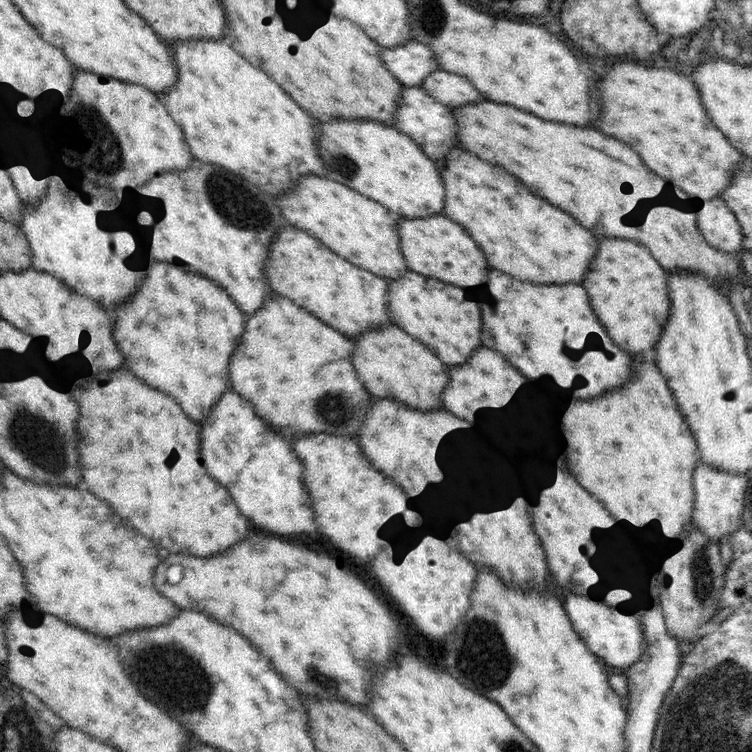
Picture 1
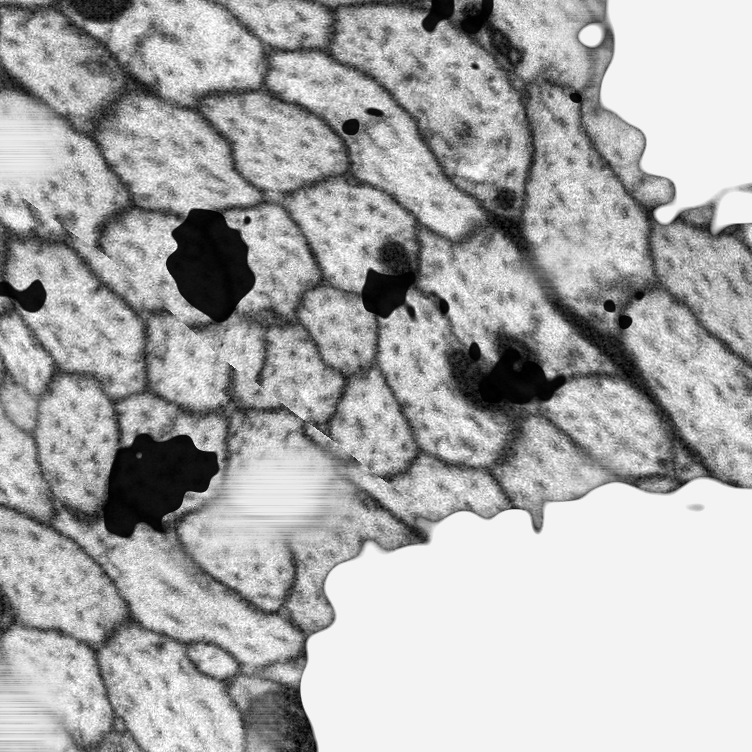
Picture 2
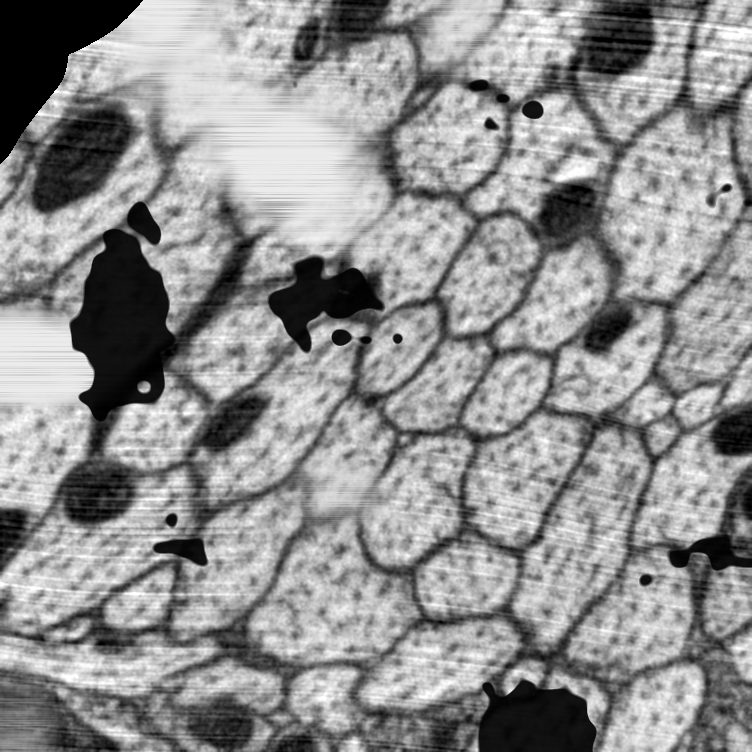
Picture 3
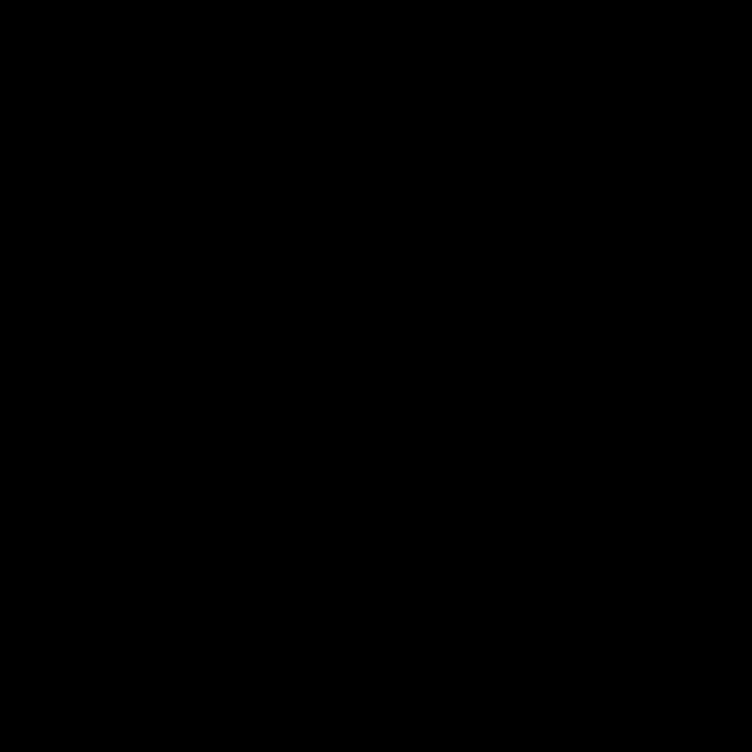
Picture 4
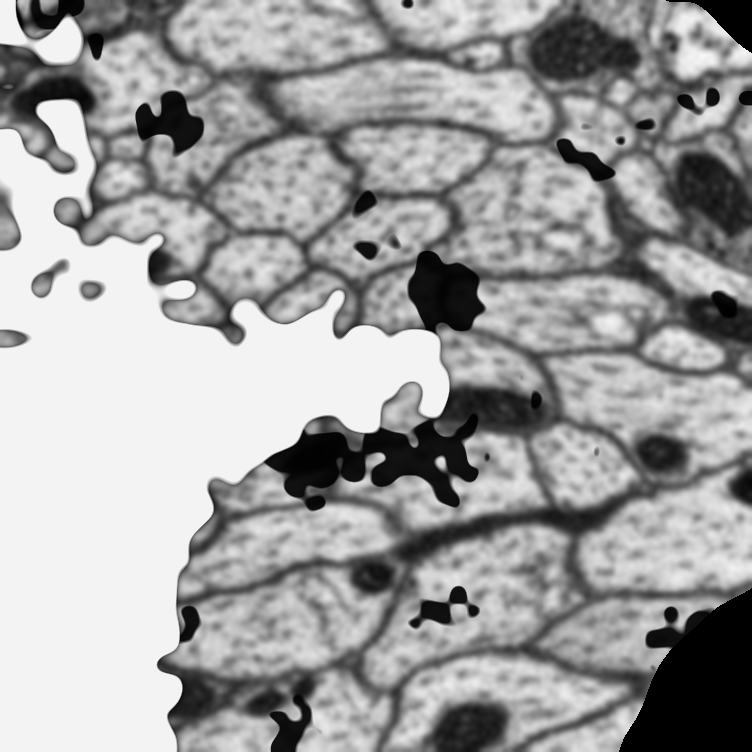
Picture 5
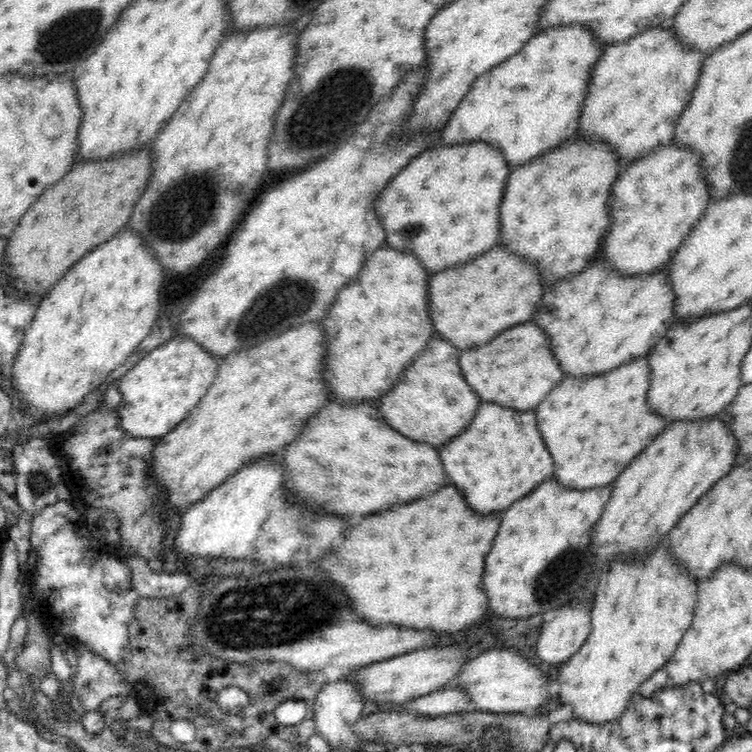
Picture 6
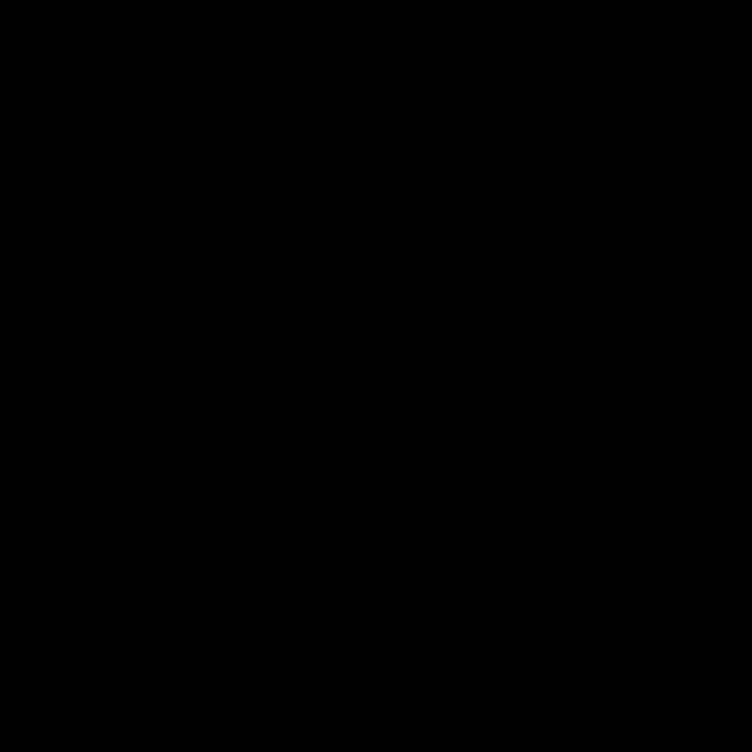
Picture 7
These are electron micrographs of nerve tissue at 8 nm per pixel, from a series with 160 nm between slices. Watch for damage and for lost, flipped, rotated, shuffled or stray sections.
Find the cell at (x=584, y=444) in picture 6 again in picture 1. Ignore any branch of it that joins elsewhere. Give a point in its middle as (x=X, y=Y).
(x=526, y=237)

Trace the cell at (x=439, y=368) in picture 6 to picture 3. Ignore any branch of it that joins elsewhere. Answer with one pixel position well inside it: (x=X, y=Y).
(x=354, y=450)

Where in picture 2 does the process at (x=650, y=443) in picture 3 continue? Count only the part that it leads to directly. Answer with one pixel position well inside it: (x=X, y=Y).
(x=19, y=408)

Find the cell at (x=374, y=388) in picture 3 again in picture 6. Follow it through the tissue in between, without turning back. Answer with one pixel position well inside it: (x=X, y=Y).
(x=468, y=307)

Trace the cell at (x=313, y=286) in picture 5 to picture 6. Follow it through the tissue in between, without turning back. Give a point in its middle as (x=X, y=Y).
(x=519, y=371)

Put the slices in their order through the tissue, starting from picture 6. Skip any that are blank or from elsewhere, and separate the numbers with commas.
6, 2, 5, 3, 1

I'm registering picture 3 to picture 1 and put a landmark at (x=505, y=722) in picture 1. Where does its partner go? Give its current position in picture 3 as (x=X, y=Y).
(x=25, y=526)

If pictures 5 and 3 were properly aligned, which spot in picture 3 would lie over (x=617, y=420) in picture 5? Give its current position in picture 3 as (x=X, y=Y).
(x=158, y=483)

